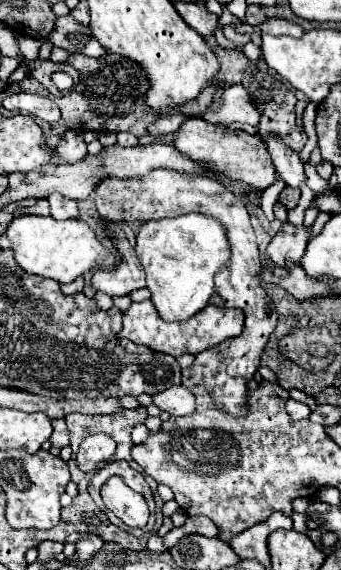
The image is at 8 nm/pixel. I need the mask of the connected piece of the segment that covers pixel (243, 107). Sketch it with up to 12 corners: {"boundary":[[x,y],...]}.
{"boundary":[[227,87],[219,111],[203,119],[257,127],[259,109],[247,89]]}

